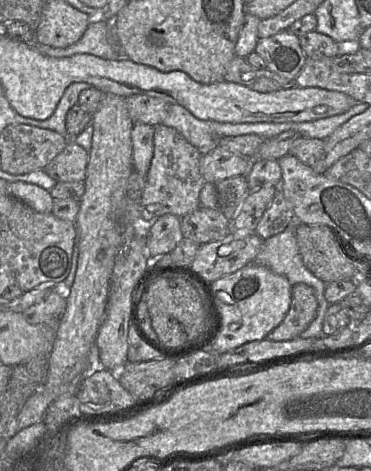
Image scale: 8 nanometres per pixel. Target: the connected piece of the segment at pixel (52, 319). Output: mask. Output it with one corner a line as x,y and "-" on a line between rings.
52,290
44,293
37,303
24,310
22,314
32,324
57,329
66,306
67,299

